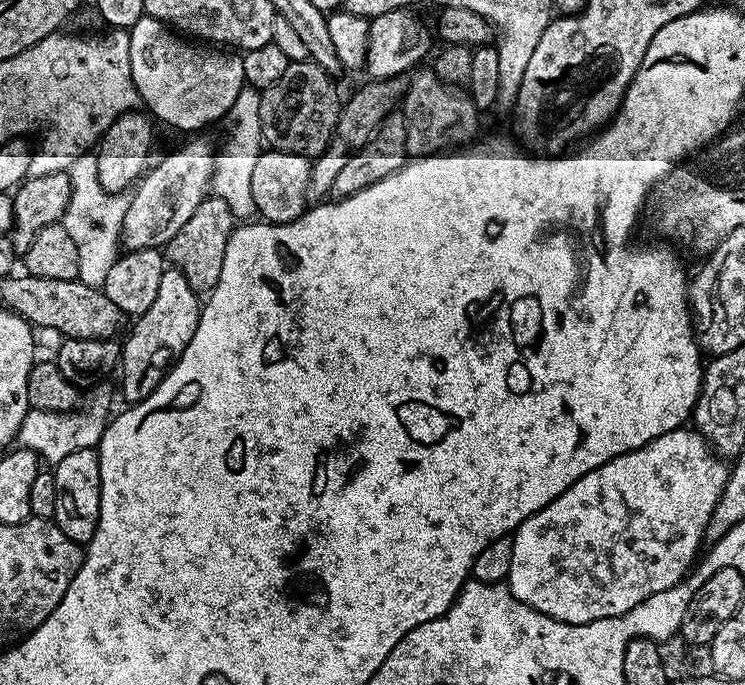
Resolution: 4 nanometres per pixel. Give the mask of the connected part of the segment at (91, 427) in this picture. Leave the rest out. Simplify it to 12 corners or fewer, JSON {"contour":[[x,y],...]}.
{"contour":[[96,392],[70,412],[29,408],[18,444],[54,466],[96,448],[108,400]]}

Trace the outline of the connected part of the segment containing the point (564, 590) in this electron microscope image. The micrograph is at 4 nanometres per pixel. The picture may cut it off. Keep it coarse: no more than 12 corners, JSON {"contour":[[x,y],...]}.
{"contour":[[681,426],[520,523],[508,589],[560,624],[692,567],[729,465]]}

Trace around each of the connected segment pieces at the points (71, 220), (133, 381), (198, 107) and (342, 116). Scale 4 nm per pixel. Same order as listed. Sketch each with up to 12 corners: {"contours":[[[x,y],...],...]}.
{"contours":[[[95,155],[66,170],[64,229],[78,279],[103,289],[118,259],[124,194],[102,190]],[[165,267],[153,305],[122,340],[129,405],[160,385],[194,330],[201,297]],[[145,14],[130,74],[159,123],[196,132],[246,87],[235,51]],[[369,79],[340,106],[332,141],[312,160],[308,199],[332,191],[408,90]]]}

